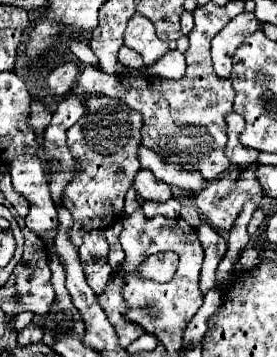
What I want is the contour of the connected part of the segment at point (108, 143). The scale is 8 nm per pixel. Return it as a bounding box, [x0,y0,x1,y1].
[63,96,143,248]

